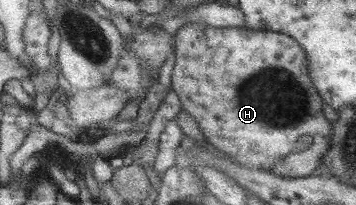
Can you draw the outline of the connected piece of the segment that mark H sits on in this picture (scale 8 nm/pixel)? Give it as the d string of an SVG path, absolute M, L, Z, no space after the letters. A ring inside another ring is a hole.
M186 23L182 25L173 36L175 60L171 71L171 90L176 93L180 100L181 110L196 121L198 128L203 134L206 143L212 145L221 153L229 155L238 164L251 169L266 169L280 177L305 177L317 174L320 171L323 160L321 158L330 148L331 123L326 120L322 113L322 100L312 85L312 79L308 77L308 63L306 63L304 51L300 45L288 35L256 29L224 27L216 28L204 23ZM300 136L308 136L310 144L304 150L296 150L294 146Z

